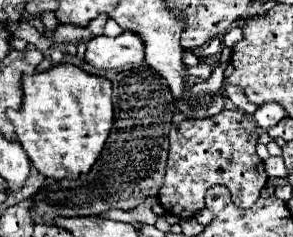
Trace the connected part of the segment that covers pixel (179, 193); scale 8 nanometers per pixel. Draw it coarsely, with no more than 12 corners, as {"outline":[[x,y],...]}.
{"outline":[[240,109],[174,121],[160,205],[190,219],[212,185],[250,209],[268,175]]}

